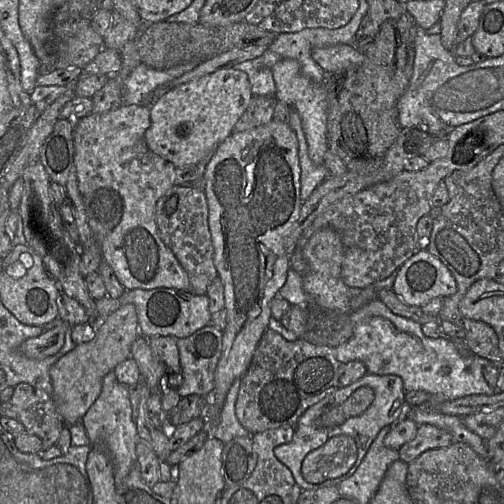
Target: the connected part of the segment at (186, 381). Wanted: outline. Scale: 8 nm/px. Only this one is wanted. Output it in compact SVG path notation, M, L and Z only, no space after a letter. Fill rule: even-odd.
M209 325L186 338L177 338L183 382L176 389L181 397L208 395L214 388L214 374L222 353L223 331Z

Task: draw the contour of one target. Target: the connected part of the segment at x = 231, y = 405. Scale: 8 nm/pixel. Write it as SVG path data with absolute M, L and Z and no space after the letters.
M236 379L227 393L218 425L214 430L210 430L210 437L218 439L223 444L227 444L236 437L251 437L254 435L240 424L235 414L239 387L240 379Z

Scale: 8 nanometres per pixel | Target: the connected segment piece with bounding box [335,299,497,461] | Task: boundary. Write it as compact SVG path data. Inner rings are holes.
M375 299L363 305L358 310L350 312L350 318L353 324L353 334L348 341L337 346L335 357L341 363L347 363L353 360L361 361L367 368L367 373L375 375L397 375L403 381L405 392L425 391L432 395L427 402L417 405L407 405L403 417L409 417L418 425L430 424L437 428L447 431L452 436L453 442L464 443L470 446L479 456L489 461L489 452L486 441L480 436L466 428L463 419L460 416L451 416L440 413L435 409L438 404L462 398L469 395L493 395L497 390L491 388L483 376L483 368L490 361L476 354L470 354L467 357L462 356L457 350L454 342L447 336L438 338L429 338L422 332L422 325L419 323L401 317L392 313L384 303Z

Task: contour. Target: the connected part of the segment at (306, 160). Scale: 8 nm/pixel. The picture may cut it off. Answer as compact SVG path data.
M290 109L289 123L298 140L298 156L300 164L300 197L304 202L314 189L330 176L329 170L324 164L315 164L308 153L308 144L302 128L301 118L298 112Z

